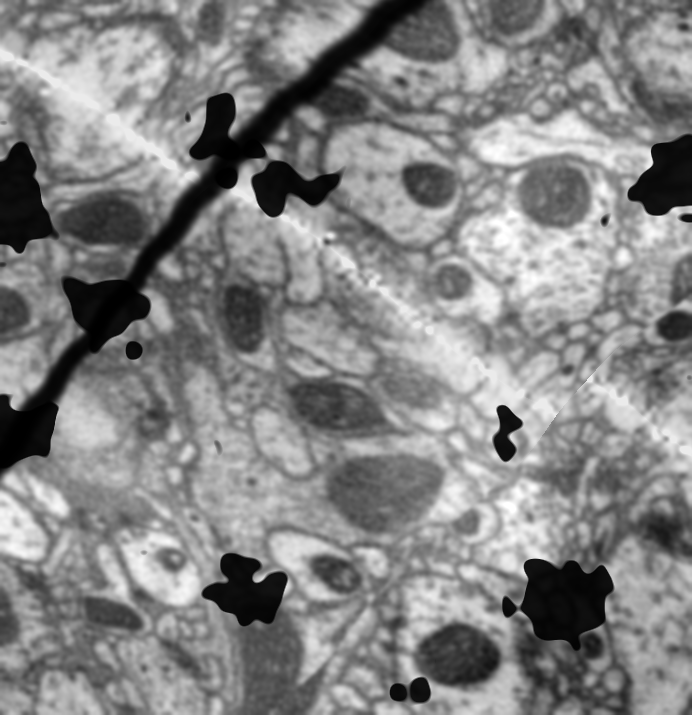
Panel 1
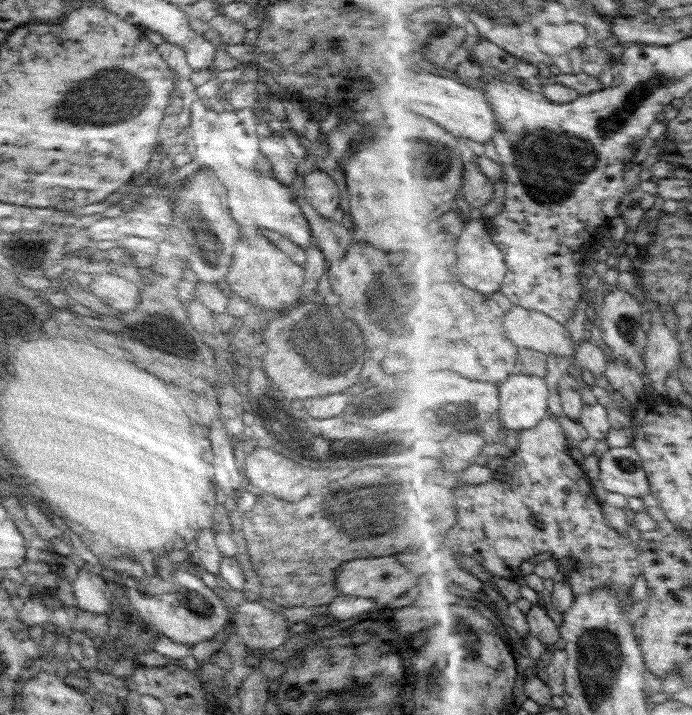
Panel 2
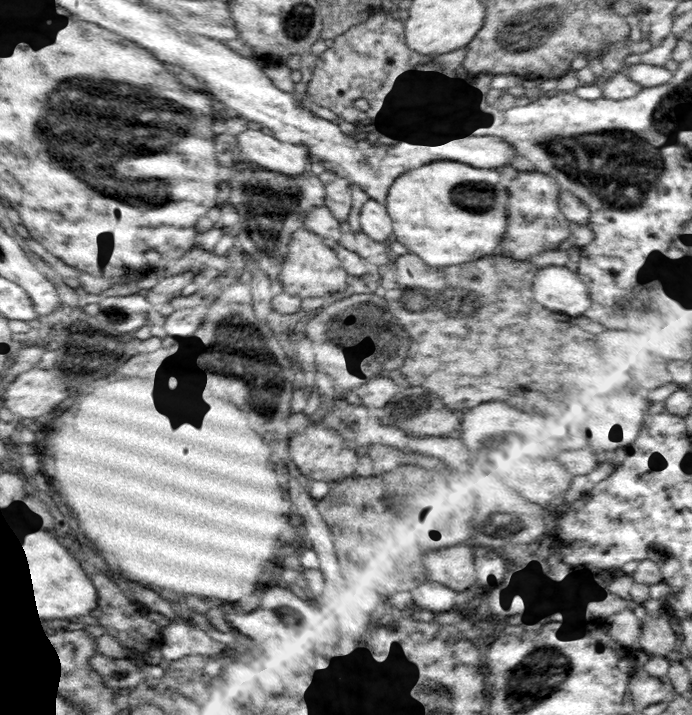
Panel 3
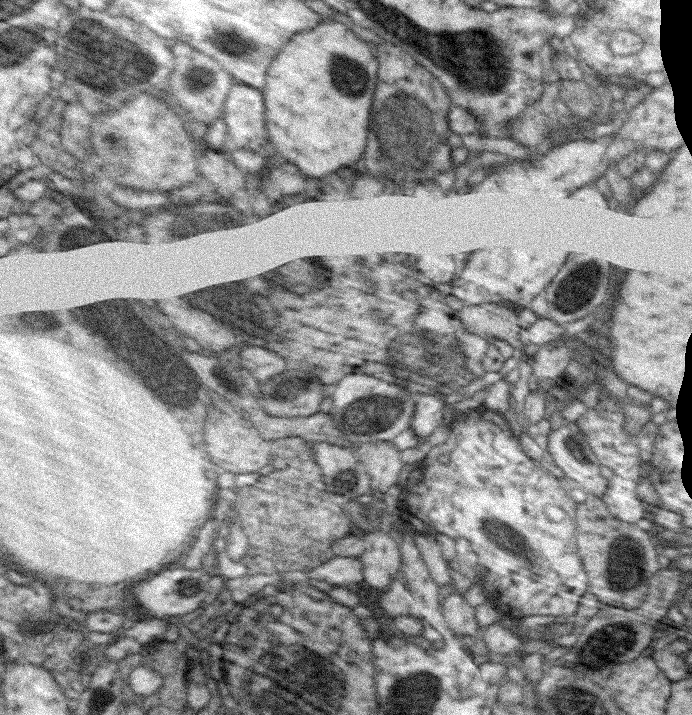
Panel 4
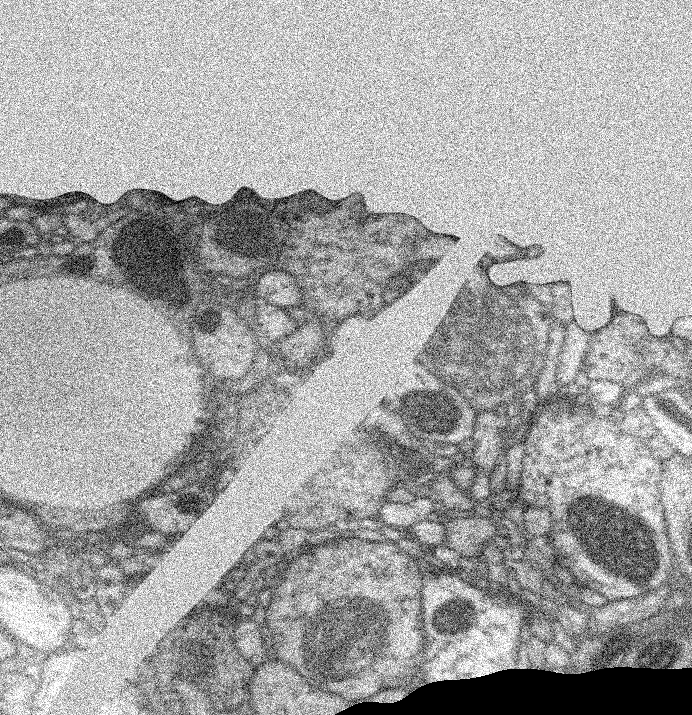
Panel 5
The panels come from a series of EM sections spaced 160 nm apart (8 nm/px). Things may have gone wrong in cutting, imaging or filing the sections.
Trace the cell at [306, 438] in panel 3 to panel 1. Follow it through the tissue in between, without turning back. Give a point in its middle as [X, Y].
[280, 437]

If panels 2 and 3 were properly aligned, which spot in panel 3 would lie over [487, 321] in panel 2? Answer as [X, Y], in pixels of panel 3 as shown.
[574, 344]

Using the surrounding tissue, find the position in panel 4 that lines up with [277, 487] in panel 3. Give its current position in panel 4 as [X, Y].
[192, 470]

